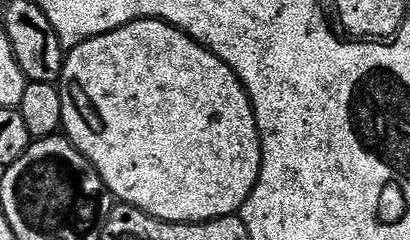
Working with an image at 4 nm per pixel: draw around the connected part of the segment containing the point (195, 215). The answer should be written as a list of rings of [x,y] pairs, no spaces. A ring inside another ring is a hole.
[[[135,20],[118,30],[110,30],[101,36],[83,40],[77,48],[71,49],[65,55],[58,87],[62,94],[63,135],[96,167],[105,189],[113,197],[116,195],[115,199],[119,203],[134,206],[146,215],[153,216],[155,220],[165,220],[168,224],[202,224],[206,220],[235,216],[243,209],[246,198],[258,182],[262,162],[260,131],[256,125],[248,91],[244,89],[234,70],[226,66],[226,62],[222,62],[197,40],[191,40],[182,30],[161,20]]]

